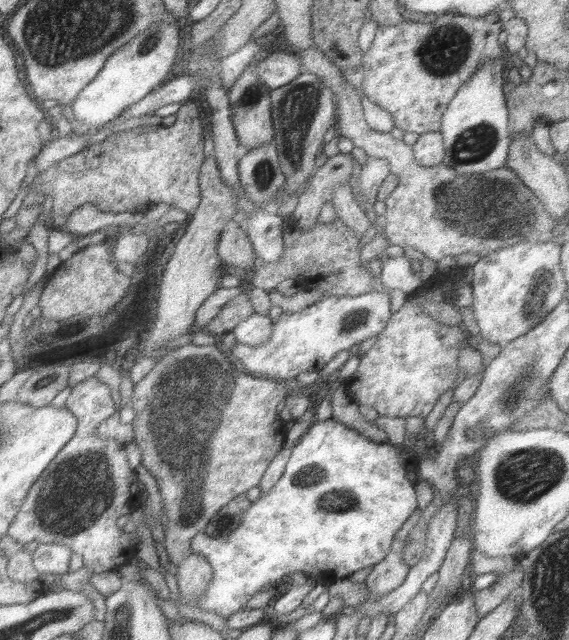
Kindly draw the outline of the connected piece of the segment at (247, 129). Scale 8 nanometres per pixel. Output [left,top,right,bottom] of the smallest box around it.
[230,56,276,150]

